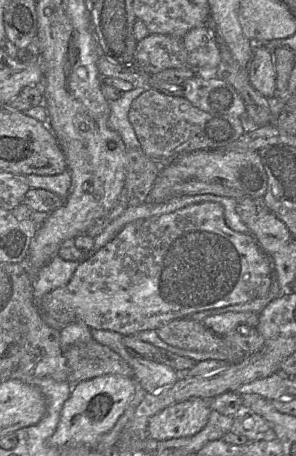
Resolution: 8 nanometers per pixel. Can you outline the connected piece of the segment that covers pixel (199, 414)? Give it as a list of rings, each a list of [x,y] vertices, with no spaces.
[[[191,398],[170,405],[151,416],[147,432],[155,440],[192,436],[208,423],[212,413],[209,400]]]

